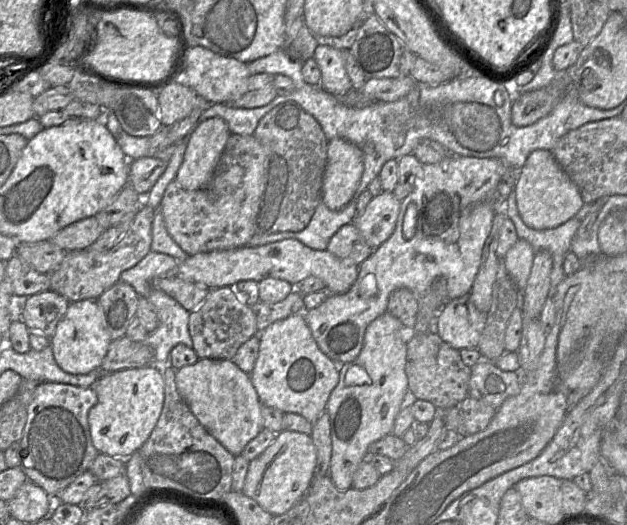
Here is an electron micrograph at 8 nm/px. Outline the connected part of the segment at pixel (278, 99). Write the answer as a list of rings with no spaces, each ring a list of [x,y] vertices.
[[[288,95],[276,96],[267,105],[257,108],[239,108],[231,104],[209,104],[189,133],[192,134],[203,121],[213,117],[220,117],[227,123],[231,134],[254,135],[254,131],[262,117],[277,105],[291,101],[291,98],[293,97]]]

